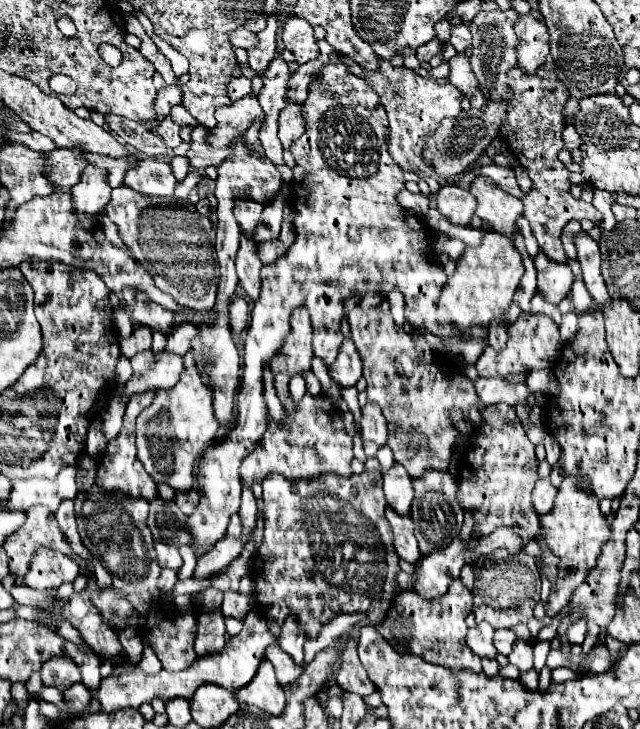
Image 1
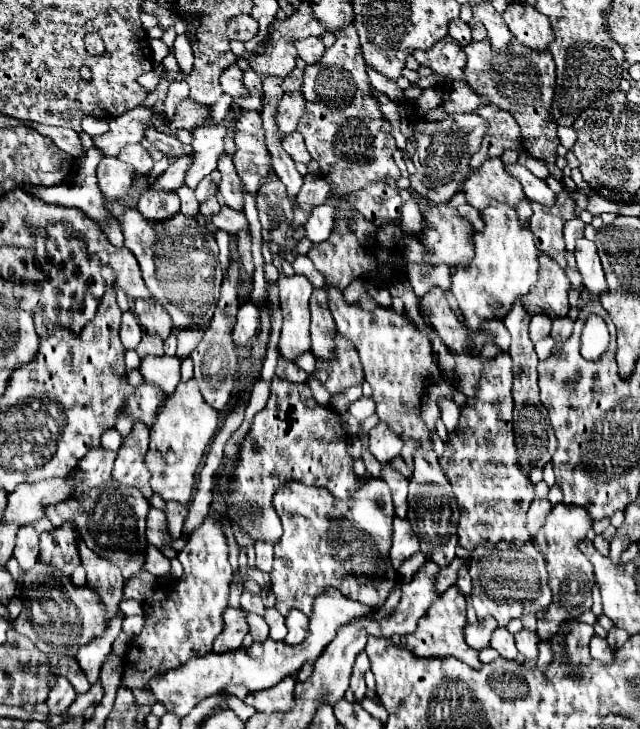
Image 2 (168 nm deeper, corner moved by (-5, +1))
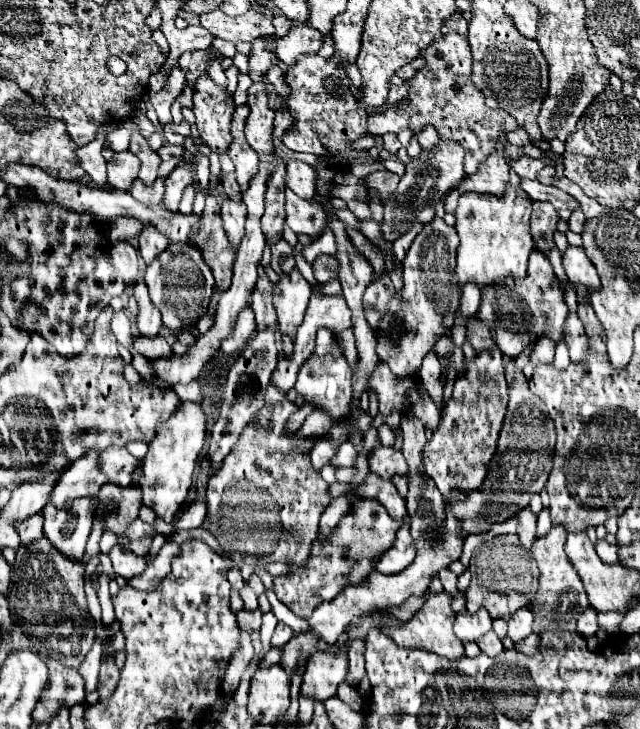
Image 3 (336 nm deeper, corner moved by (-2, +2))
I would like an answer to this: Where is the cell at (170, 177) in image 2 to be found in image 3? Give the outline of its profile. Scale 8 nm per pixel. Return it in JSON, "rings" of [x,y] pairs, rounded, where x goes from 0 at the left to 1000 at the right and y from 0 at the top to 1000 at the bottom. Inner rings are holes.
{"rings":[[[248,243],[238,255],[227,255],[219,247],[213,247],[209,255],[206,255],[206,261],[203,261],[203,266],[206,266],[214,276],[230,283],[253,280],[258,265],[256,248],[255,244]]]}

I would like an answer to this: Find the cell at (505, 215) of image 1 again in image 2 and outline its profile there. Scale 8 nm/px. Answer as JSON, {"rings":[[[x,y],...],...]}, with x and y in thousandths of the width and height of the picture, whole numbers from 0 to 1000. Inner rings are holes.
{"rings":[[[761,218],[745,235],[739,235],[723,254],[723,265],[730,278],[748,289],[764,284],[767,276],[805,284],[817,273],[814,251],[789,235],[783,218]]]}

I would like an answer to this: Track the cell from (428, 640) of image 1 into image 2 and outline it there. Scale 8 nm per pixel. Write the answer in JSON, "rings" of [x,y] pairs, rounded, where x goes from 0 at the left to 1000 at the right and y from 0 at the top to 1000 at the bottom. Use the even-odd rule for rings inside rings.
{"rings":[[[711,802],[702,805],[683,824],[677,824],[677,830],[658,846],[648,868],[630,871],[630,874],[627,871],[614,871],[614,882],[636,888],[652,901],[702,901],[705,898],[705,901],[714,901],[717,907],[730,909],[733,915],[748,918],[752,915],[748,896],[742,890],[736,890],[727,882],[727,877],[723,877],[723,860],[730,857],[727,830],[730,830],[730,822],[717,813],[717,808]]]}

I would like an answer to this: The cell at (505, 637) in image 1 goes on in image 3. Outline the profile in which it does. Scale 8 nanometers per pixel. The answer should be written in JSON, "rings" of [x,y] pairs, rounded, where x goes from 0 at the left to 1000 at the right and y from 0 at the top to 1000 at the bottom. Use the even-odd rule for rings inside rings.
{"rings":[[[763,867],[759,872],[753,872],[753,878],[747,878],[747,886],[753,889],[753,894],[759,894],[763,900],[778,900],[781,894],[788,894],[784,878],[775,872],[775,867]]]}

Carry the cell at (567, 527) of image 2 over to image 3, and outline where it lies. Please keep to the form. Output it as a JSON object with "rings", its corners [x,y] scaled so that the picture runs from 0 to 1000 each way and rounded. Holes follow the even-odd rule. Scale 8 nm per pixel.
{"rings":[[[869,719],[850,735],[838,738],[828,752],[844,779],[844,804],[838,818],[831,820],[831,840],[838,837],[834,845],[841,853],[853,853],[853,850],[869,853],[872,861],[878,861],[881,867],[900,867],[900,850],[916,834],[922,834],[922,826],[903,785],[897,782],[894,771],[881,757],[881,743],[884,743],[884,724],[878,719]]]}

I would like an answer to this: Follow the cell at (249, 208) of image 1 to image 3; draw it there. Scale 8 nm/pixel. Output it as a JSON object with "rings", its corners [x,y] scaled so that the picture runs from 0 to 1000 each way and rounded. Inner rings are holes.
{"rings":[[[319,104],[303,118],[303,156],[306,176],[313,181],[316,195],[344,211],[356,211],[359,200],[359,162],[366,154],[363,134],[356,134],[353,121],[341,121],[328,104]]]}

